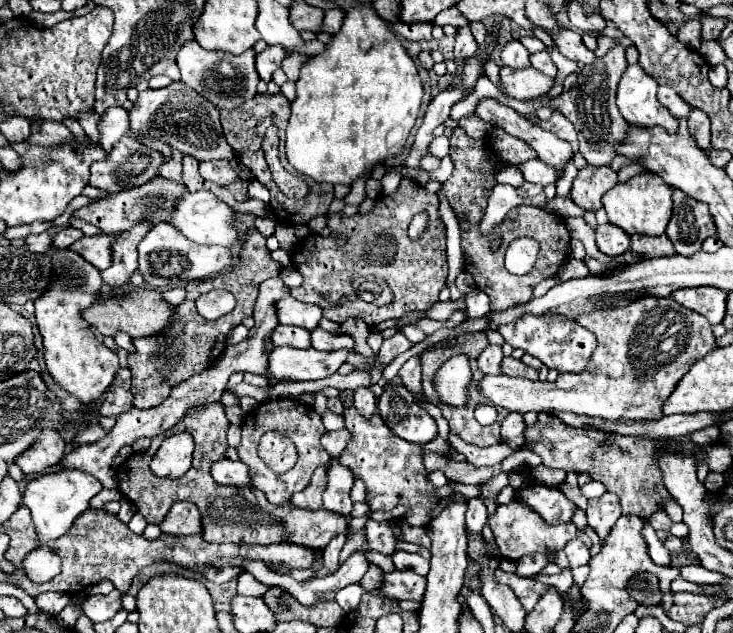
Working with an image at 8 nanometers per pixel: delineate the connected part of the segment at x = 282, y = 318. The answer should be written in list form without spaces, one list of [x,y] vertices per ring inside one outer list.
[[[289,296],[277,302],[277,316],[279,316],[279,324],[291,324],[291,326],[315,330],[319,326],[319,320],[323,318],[323,308],[317,304],[299,302]]]

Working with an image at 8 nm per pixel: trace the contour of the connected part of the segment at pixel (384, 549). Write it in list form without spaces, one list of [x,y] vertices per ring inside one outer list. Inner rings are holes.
[[[367,520],[365,524],[365,540],[369,544],[369,550],[375,550],[391,556],[395,552],[395,534],[391,534],[389,522],[375,522],[375,520]]]

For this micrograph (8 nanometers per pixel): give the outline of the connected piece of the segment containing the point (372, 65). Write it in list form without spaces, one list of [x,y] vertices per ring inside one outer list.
[[[371,6],[347,10],[341,32],[333,36],[323,54],[313,56],[303,68],[297,84],[297,98],[291,102],[291,118],[285,134],[289,164],[303,176],[317,182],[351,186],[361,176],[371,176],[373,168],[387,158],[395,158],[407,142],[419,116],[425,88],[415,62],[407,56],[399,38],[385,26]]]

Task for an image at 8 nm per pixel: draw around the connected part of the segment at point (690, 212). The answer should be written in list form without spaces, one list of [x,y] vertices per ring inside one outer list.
[[[673,188],[673,218],[667,226],[667,236],[673,240],[677,254],[691,256],[701,250],[701,244],[709,236],[717,236],[715,224],[707,212],[707,204],[691,200]]]

